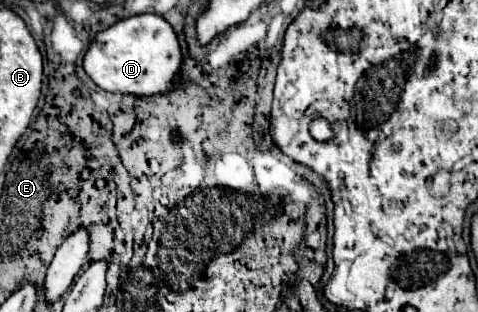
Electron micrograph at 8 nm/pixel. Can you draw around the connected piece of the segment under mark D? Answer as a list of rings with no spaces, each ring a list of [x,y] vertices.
[[[129,16],[95,34],[83,58],[83,68],[91,80],[107,92],[135,96],[167,92],[173,88],[173,76],[181,70],[181,48],[171,24],[161,16]]]

